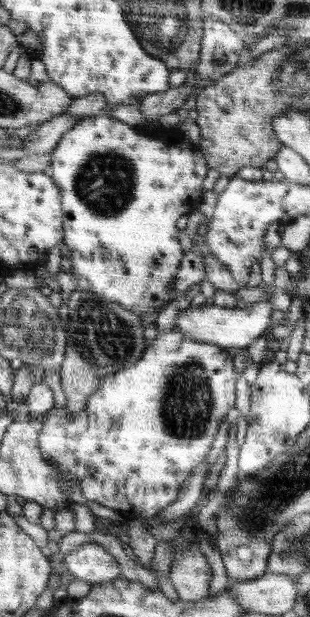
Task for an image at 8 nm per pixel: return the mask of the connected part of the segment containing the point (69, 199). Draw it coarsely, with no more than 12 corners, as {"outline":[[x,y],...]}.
{"outline":[[107,114],[50,153],[77,289],[157,318],[207,155]]}

